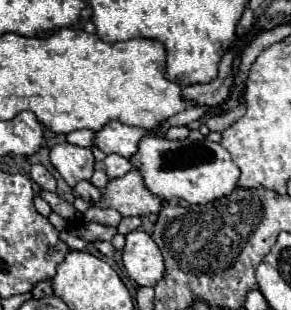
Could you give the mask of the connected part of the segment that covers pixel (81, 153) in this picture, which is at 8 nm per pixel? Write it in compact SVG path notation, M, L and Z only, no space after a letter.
M70 143L54 145L50 151L50 163L58 169L58 173L66 179L70 187L74 187L82 179L90 179L96 165L90 149L76 147Z

